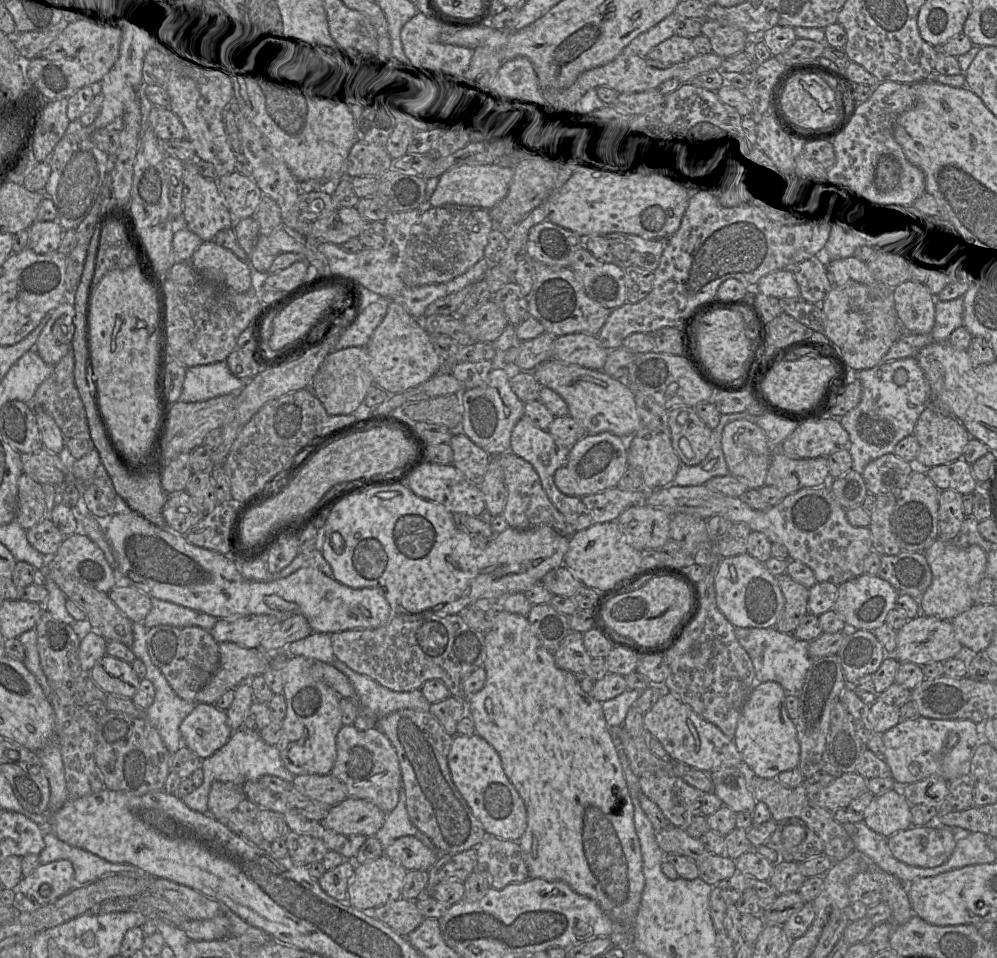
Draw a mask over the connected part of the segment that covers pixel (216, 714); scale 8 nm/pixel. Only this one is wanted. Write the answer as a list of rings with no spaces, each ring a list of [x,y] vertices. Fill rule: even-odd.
[[[201,702],[195,704],[194,710],[182,721],[179,730],[182,744],[201,759],[212,756],[226,744],[233,733],[226,711],[218,709],[214,704]]]

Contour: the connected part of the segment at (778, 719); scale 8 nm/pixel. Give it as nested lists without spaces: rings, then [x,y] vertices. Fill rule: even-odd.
[[[774,681],[756,683],[746,700],[737,722],[734,744],[741,755],[742,766],[749,773],[762,778],[776,778],[781,772],[798,766],[800,758],[800,746],[797,739],[795,722],[788,716],[785,707],[787,693],[783,687]]]

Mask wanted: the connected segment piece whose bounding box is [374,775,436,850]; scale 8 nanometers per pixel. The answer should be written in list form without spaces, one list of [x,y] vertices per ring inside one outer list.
[[[401,775],[401,787],[399,790],[399,800],[394,808],[389,814],[386,815],[385,821],[382,827],[378,830],[378,832],[374,835],[381,845],[385,848],[391,845],[396,839],[403,837],[403,836],[414,836],[418,840],[420,840],[425,846],[432,850],[436,850],[433,842],[422,833],[409,819],[407,809],[406,809],[406,796],[405,796],[405,789],[402,787],[402,775]]]

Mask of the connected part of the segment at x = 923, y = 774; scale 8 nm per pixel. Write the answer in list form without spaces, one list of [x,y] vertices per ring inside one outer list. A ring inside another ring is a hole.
[[[918,716],[901,720],[882,734],[882,740],[882,758],[897,786],[918,782],[929,776],[940,776],[950,781],[969,774],[970,759],[981,742],[981,725],[967,719],[931,719]],[[950,733],[958,735],[958,742],[947,749],[946,739]]]

